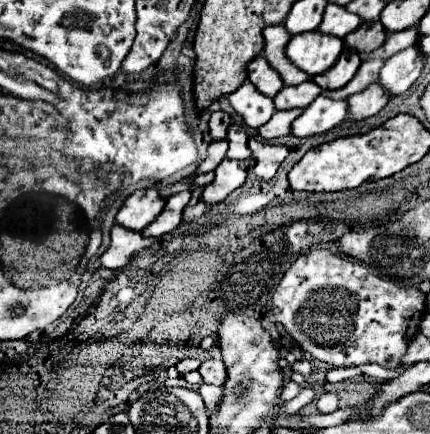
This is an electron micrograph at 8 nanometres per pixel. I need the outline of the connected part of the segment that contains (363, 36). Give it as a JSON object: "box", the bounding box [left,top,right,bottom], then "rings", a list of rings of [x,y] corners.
{"box":[343,21,387,53],"rings":[[[371,21],[371,23],[363,23],[359,25],[359,29],[355,29],[353,33],[349,33],[343,43],[347,49],[353,49],[357,53],[369,53],[377,47],[383,45],[387,33],[385,29],[381,29],[381,23],[379,21]]]}

